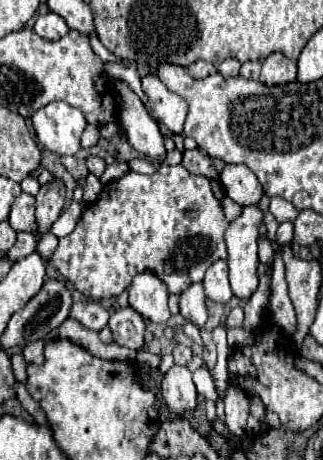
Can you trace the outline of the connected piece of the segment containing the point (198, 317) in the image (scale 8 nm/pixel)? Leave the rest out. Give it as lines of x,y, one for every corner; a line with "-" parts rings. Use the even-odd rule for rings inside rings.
192,284
188,290
184,290
180,294
180,314
196,324
198,328
202,328
208,320
208,308
206,308
206,294
204,294
204,286

